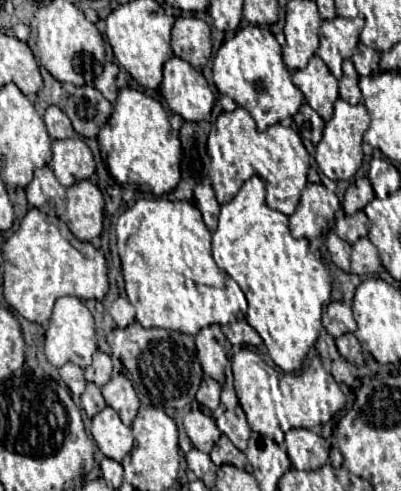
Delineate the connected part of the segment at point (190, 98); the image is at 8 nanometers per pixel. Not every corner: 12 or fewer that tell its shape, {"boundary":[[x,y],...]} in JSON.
{"boundary":[[176,56],[159,91],[188,122],[216,99],[202,72]]}

